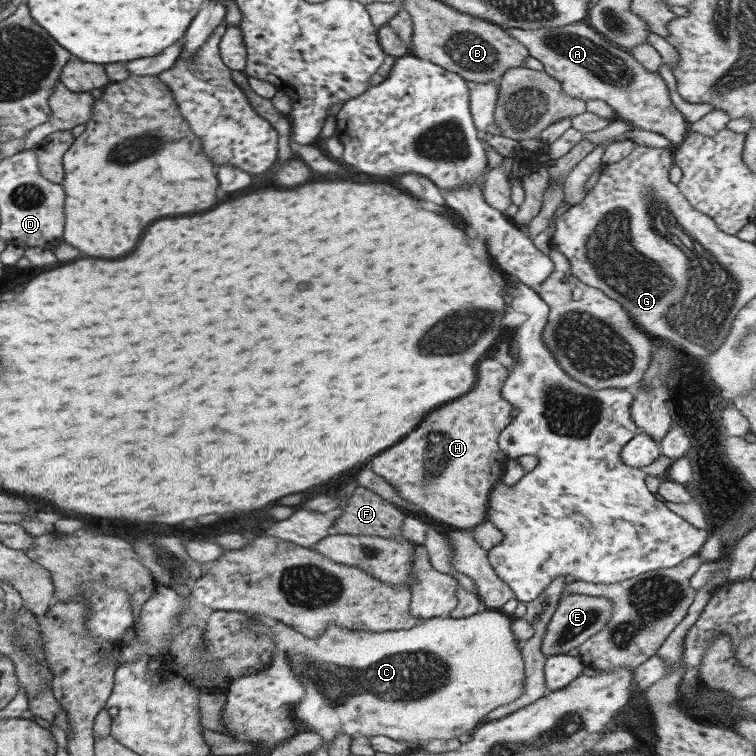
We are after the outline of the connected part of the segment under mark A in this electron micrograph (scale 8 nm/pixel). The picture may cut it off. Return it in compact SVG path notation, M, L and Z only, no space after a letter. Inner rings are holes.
M585 21L565 26L537 29L502 27L511 38L521 44L529 56L538 60L543 71L557 79L561 89L583 102L593 99L603 101L613 109L615 119L620 119L649 132L655 132L677 147L686 137L685 119L675 109L669 98L666 84L658 73L653 74L633 56L603 39Z

